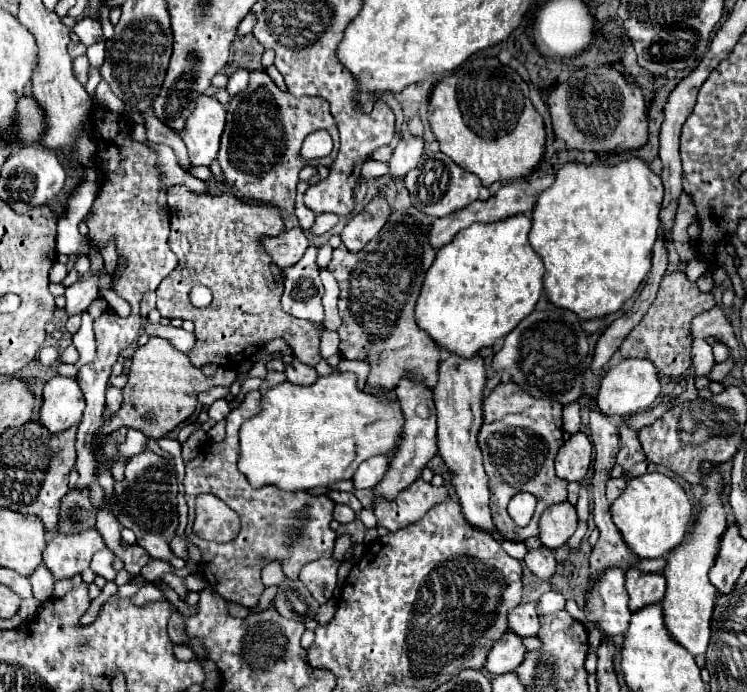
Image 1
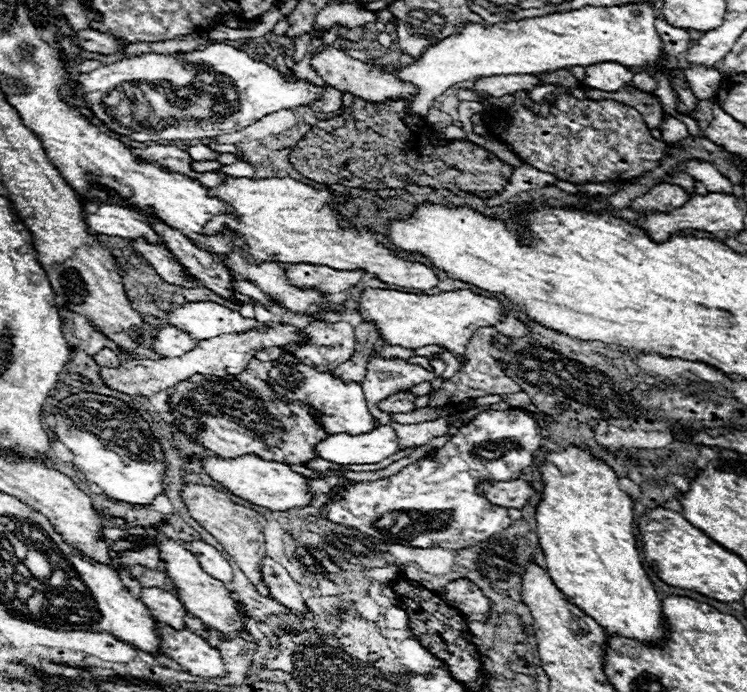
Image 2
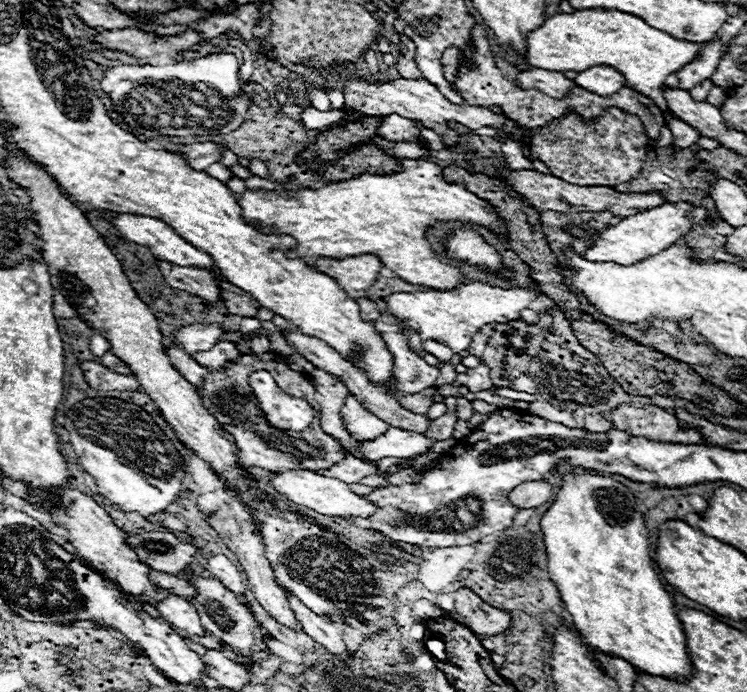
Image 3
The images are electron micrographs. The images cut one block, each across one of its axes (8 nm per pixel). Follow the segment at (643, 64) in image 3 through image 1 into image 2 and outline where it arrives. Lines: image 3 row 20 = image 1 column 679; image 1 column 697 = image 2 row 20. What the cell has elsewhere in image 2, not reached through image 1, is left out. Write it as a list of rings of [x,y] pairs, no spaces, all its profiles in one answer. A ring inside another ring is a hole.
[[[648,2],[626,4],[626,6],[582,6],[578,10],[556,12],[540,18],[526,18],[526,20],[512,20],[512,22],[498,22],[496,26],[484,24],[468,24],[460,34],[454,34],[440,44],[428,46],[424,54],[408,68],[394,68],[394,72],[408,82],[414,82],[420,88],[420,94],[412,102],[408,114],[420,116],[422,120],[426,114],[426,104],[430,104],[436,96],[440,96],[446,88],[482,76],[496,76],[496,74],[542,74],[554,72],[560,68],[570,66],[592,66],[598,62],[618,62],[634,72],[648,72],[650,76],[656,74],[656,68],[666,60],[664,42],[654,28],[654,10]]]

